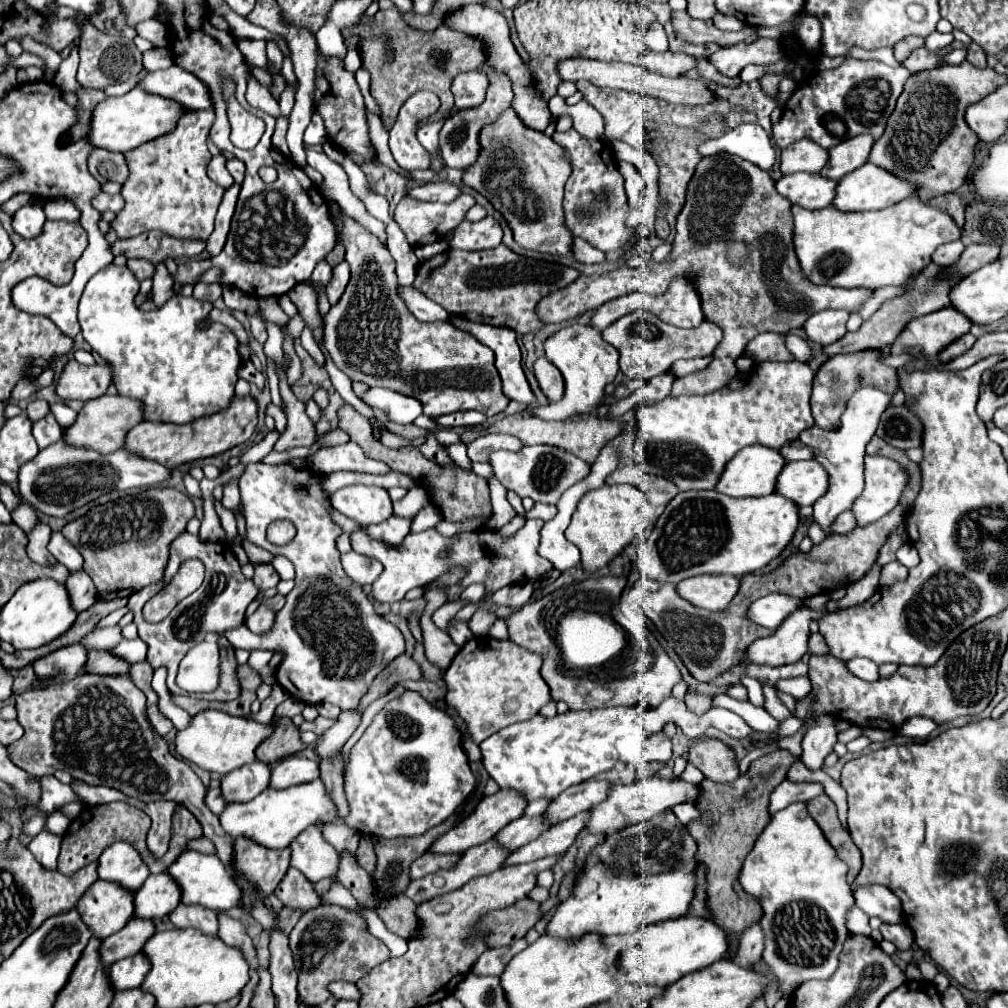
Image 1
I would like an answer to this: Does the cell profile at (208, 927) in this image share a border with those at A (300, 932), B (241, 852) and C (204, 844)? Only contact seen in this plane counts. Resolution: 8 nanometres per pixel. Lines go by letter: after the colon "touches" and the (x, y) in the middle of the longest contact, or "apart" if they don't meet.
A: apart
B: apart
C: apart

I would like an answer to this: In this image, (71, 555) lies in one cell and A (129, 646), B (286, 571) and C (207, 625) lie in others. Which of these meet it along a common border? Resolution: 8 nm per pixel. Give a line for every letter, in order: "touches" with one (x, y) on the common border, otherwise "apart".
A: apart
B: apart
C: apart

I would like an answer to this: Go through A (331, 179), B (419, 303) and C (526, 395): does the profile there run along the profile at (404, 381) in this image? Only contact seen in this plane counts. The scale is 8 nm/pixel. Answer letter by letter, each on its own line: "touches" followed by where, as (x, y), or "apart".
A: touches (364, 226)
B: touches (413, 313)
C: touches (490, 349)

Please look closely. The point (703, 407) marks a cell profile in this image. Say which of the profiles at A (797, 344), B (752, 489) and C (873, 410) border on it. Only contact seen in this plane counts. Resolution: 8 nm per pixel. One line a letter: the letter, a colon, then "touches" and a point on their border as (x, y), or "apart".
A: touches (800, 361)
B: touches (739, 451)
C: touches (804, 429)

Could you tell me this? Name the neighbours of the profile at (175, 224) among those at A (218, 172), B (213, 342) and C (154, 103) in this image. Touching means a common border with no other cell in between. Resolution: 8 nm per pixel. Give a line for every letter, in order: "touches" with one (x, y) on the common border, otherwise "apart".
A: touches (210, 176)
B: apart
C: touches (158, 138)

